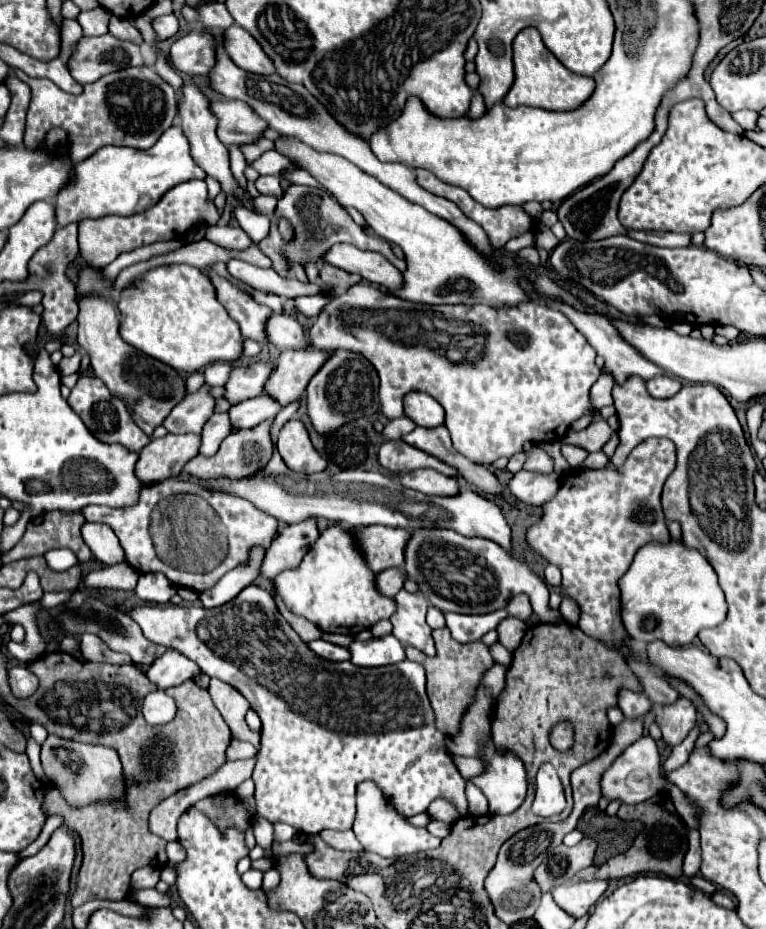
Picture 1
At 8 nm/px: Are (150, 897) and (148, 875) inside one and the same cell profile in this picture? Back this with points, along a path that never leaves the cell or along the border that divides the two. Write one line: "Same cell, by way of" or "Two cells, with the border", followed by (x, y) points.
Two cells, with the border (133, 897), (135, 893), (141, 889), (155, 888)

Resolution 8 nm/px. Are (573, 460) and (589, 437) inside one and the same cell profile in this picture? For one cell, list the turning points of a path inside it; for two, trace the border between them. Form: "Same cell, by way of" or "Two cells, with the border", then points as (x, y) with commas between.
Two cells, with the border (562, 442), (572, 443), (574, 446), (584, 447), (586, 450), (588, 450), (589, 453)

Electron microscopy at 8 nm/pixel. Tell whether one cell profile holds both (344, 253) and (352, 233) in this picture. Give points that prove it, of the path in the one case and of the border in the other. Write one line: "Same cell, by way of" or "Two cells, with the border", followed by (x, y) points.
Two cells, with the border (322, 262), (322, 256), (334, 244), (346, 243), (353, 244), (360, 250), (381, 254), (401, 273)

